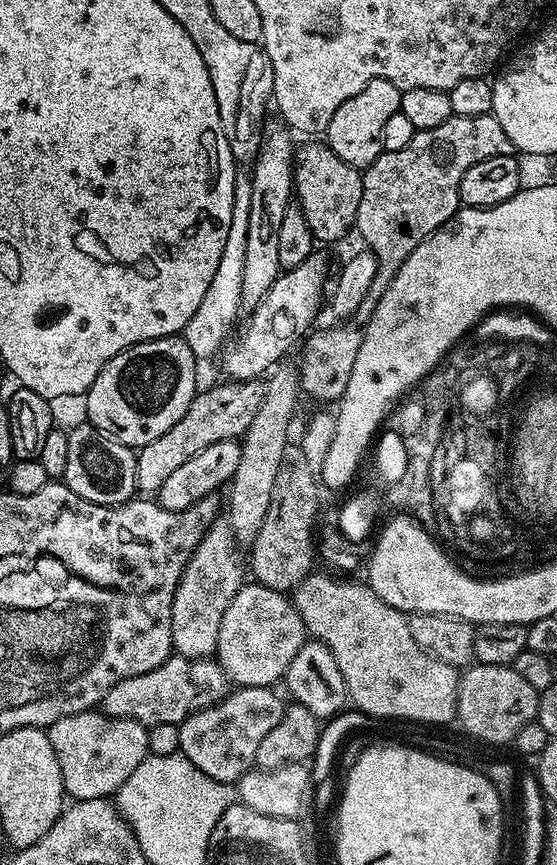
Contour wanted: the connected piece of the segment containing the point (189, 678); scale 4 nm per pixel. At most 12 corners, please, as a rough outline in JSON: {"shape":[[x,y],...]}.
{"shape":[[177,654],[110,686],[107,716],[179,724],[228,695],[215,659]]}

